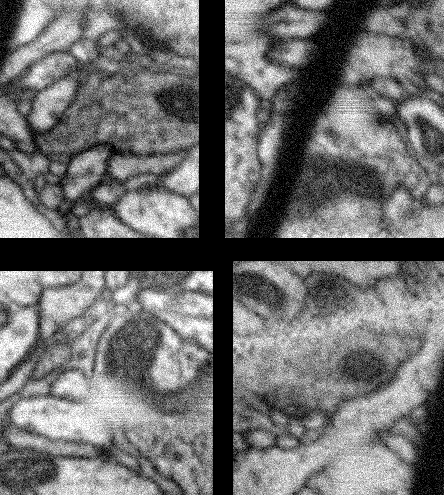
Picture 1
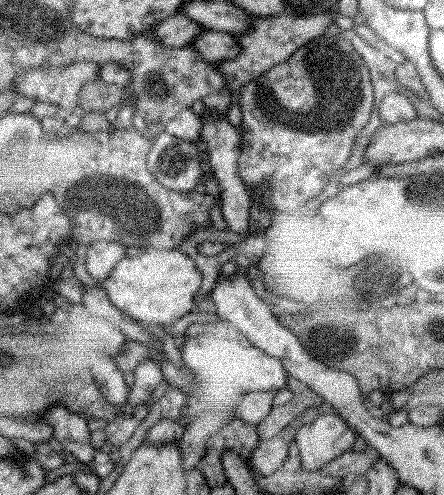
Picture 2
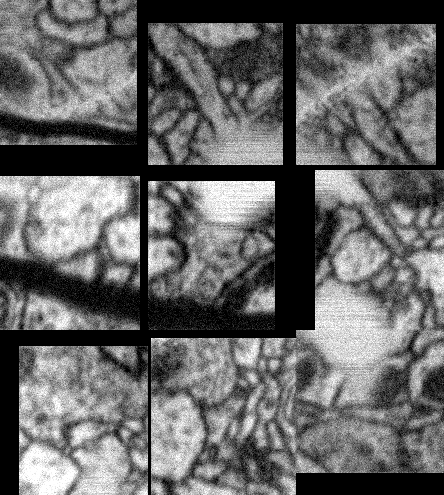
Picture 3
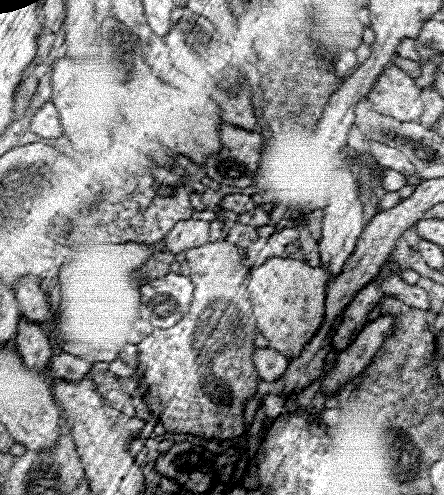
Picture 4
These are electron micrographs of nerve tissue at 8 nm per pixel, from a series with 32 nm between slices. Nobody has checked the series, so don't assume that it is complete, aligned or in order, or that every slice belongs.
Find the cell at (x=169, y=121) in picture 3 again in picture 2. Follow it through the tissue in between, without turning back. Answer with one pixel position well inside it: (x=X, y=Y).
(x=166, y=432)

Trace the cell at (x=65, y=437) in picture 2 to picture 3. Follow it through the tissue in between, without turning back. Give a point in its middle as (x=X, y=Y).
(x=115, y=452)

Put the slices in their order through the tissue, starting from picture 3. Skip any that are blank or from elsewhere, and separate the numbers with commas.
3, 4, 1, 2

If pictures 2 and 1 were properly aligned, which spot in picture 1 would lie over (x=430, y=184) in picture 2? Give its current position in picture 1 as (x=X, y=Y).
(x=31, y=459)

